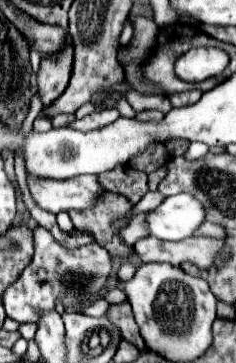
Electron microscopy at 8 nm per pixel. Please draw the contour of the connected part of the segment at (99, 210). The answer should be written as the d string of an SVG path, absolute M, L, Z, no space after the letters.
M106 193L94 209L86 209L86 211L70 211L70 219L74 223L74 227L78 231L86 231L90 235L94 235L94 239L108 249L108 253L112 257L120 257L126 259L134 253L132 247L128 247L122 237L120 237L120 229L114 229L112 223L118 219L128 217L132 209L132 203L126 201L126 197L122 195L114 195L114 193Z

